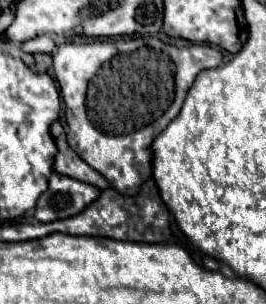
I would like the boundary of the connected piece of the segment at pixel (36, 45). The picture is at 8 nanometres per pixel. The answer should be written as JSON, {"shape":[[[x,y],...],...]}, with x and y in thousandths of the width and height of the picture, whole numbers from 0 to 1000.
{"shape":[[[135,118],[128,132],[105,132],[83,145],[83,171],[105,178],[195,178],[211,164],[211,145],[188,118]]]}

